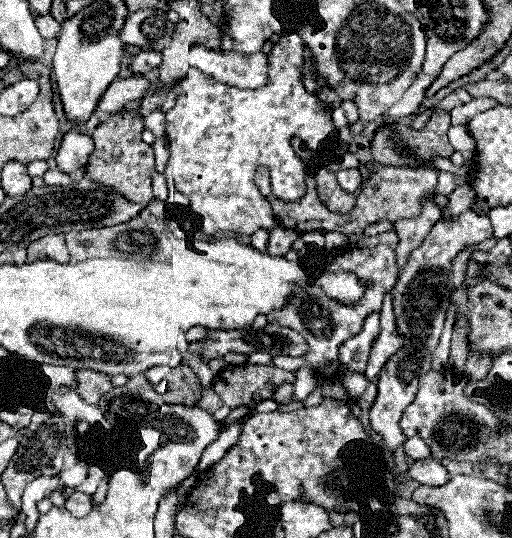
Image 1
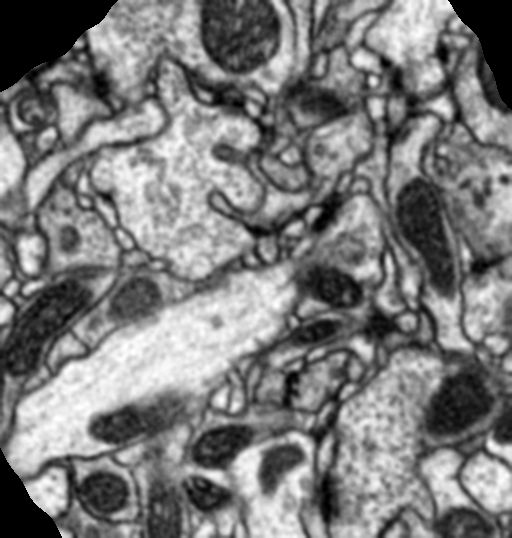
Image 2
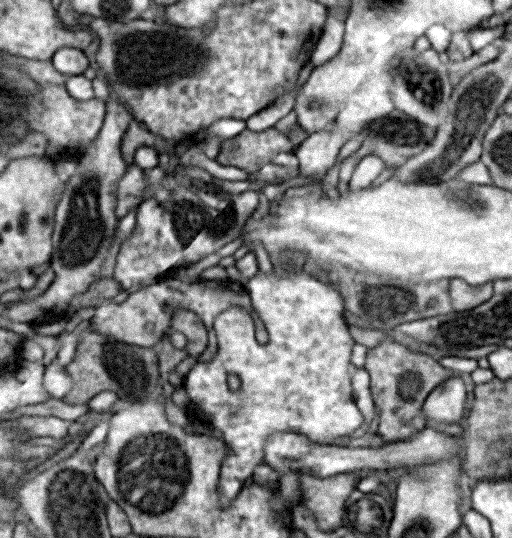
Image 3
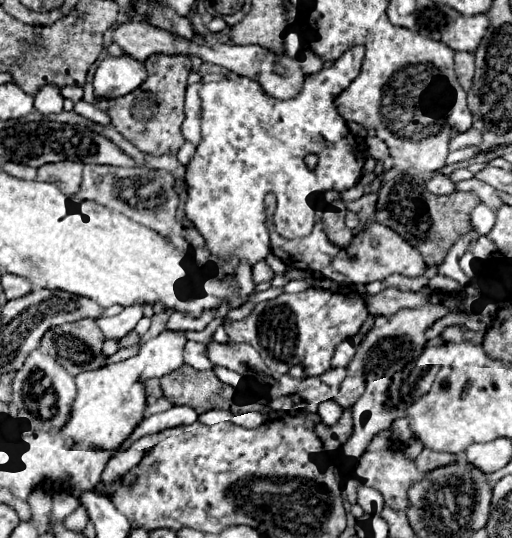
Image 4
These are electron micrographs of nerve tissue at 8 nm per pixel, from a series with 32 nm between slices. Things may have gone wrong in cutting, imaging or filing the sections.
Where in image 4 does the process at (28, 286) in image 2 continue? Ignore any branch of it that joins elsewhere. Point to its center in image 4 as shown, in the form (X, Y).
(90, 111)

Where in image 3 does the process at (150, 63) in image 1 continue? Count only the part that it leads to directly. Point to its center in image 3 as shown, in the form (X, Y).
(369, 485)

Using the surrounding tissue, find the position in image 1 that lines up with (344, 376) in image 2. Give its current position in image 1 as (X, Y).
(274, 392)

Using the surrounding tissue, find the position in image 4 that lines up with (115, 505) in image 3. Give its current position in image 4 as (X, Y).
(462, 83)

